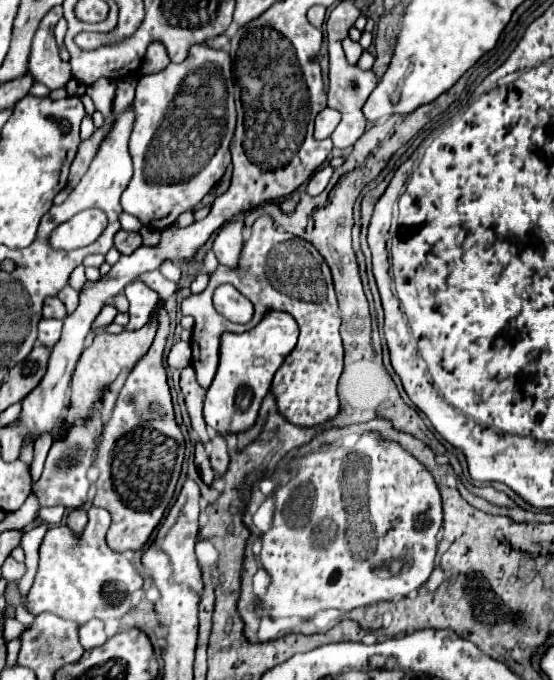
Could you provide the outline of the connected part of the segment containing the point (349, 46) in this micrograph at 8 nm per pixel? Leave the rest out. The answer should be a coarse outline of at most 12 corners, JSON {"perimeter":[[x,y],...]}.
{"perimeter":[[346,38],[344,52],[348,64],[356,64],[362,46],[358,42]]}

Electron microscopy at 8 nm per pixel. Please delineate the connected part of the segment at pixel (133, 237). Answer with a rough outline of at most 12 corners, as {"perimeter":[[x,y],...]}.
{"perimeter":[[120,230],[114,246],[122,254],[132,254],[142,246],[138,232]]}

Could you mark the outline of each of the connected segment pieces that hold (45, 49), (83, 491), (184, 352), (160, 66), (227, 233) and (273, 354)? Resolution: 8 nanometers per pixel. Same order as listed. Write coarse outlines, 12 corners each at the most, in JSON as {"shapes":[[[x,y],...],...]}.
{"shapes":[[[62,8],[40,22],[28,70],[50,90],[66,86],[70,64],[62,62],[54,26]],[[100,408],[54,442],[34,492],[40,506],[80,508],[102,432]],[[176,342],[168,354],[170,368],[192,364],[188,342]],[[152,44],[140,72],[164,70],[170,60],[162,44]],[[228,222],[212,250],[222,266],[238,266],[244,222]],[[270,312],[226,332],[204,398],[216,434],[256,424],[298,324]]]}

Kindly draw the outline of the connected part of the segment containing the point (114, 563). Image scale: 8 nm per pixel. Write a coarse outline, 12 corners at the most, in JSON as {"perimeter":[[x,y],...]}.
{"perimeter":[[110,512],[48,528],[32,614],[122,618],[138,570],[106,546]]}

